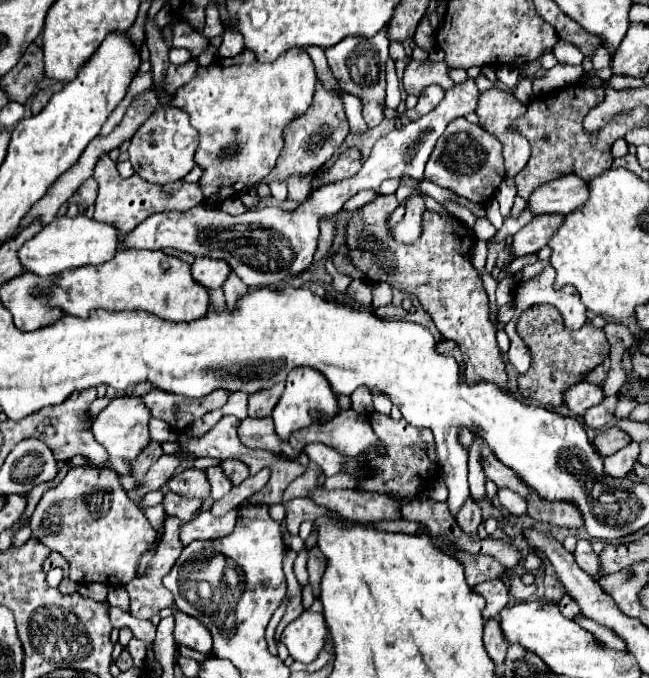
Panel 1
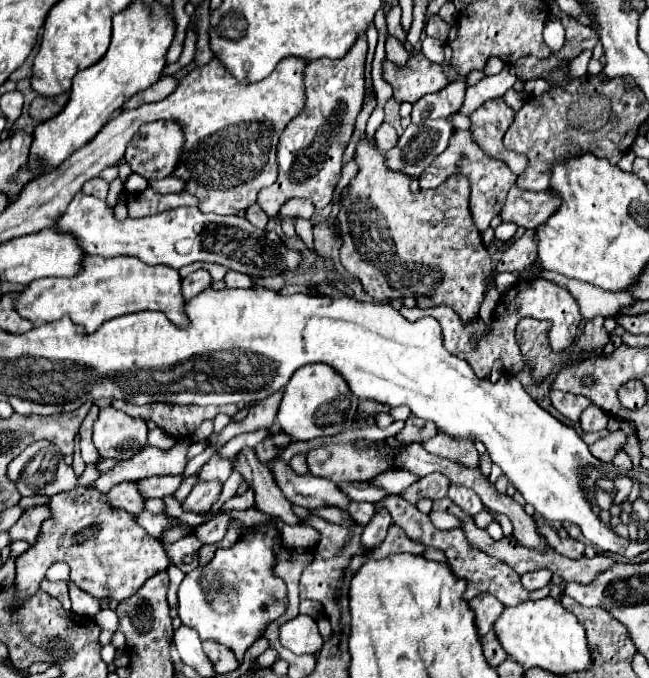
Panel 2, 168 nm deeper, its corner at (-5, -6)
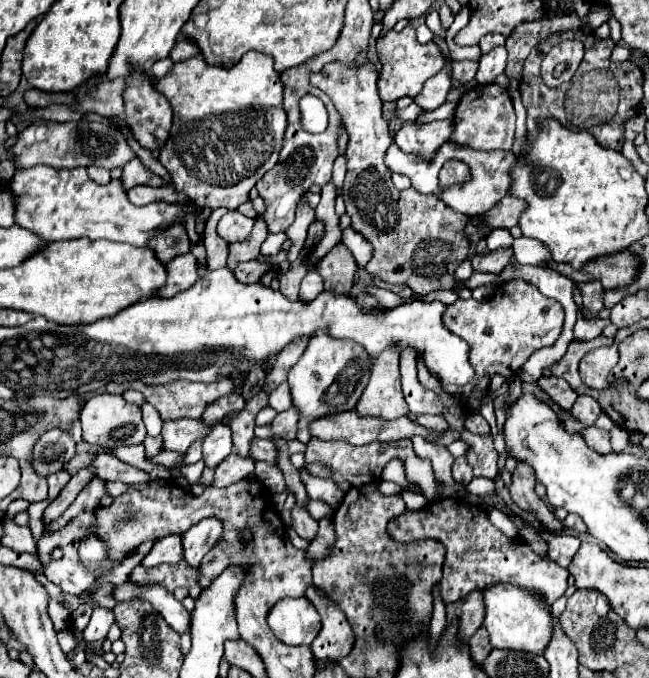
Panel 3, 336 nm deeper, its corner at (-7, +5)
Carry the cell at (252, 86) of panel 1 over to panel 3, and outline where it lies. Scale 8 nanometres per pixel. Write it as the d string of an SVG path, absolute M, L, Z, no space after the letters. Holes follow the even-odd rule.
M247 53L237 65L225 69L207 65L203 55L195 55L187 61L173 63L169 73L161 77L157 85L173 107L173 129L161 149L161 165L171 173L171 185L201 207L237 209L241 203L249 201L251 187L275 167L287 127L283 85L279 85L279 73L275 73L271 57Z

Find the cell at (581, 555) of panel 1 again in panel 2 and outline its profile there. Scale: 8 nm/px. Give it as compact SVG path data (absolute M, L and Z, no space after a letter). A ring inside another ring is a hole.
M537 522L537 524L541 526L541 534L543 534L543 536L549 536L549 544L553 544L553 548L555 548L559 554L563 554L563 556L567 556L567 558L573 558L573 560L579 560L579 558L585 556L585 544L583 544L583 542L573 540L573 538L561 540L561 538L557 536L557 532L551 530L547 524L543 524L543 522Z

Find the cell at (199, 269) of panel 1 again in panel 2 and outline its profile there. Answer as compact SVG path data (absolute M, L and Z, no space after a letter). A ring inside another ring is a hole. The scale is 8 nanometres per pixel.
M197 270L193 274L189 274L187 278L183 278L183 292L185 292L185 298L193 298L197 294L201 294L205 288L211 288L213 284L213 278L207 270Z

